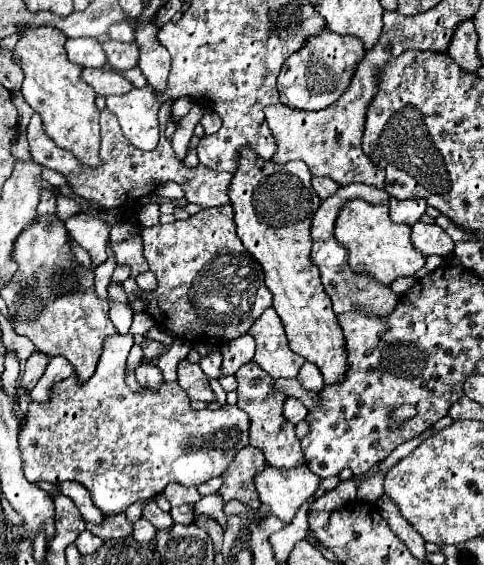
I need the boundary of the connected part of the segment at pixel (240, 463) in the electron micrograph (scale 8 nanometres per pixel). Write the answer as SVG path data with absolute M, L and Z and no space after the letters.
M245 446L237 454L237 458L229 466L229 470L225 470L225 474L223 474L223 486L219 488L223 502L235 498L235 500L243 502L245 506L257 510L261 506L261 500L255 490L255 476L265 466L267 466L267 462L265 462L263 450L253 448L253 446Z

